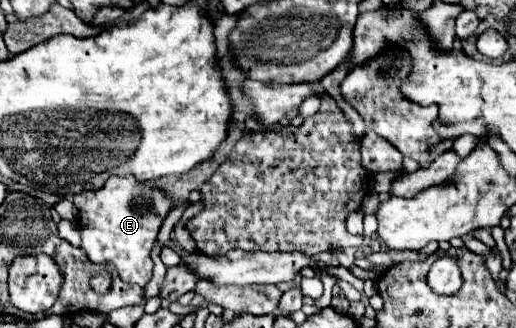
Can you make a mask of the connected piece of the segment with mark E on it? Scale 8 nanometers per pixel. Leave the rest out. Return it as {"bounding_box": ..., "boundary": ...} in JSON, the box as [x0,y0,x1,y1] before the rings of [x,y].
{"bounding_box":[74,177,172,287],"boundary":[[[110,177],[102,189],[82,191],[74,195],[78,207],[78,225],[82,231],[82,249],[96,265],[114,265],[124,283],[144,287],[152,277],[152,249],[164,217],[172,209],[172,197],[134,177]]]}

